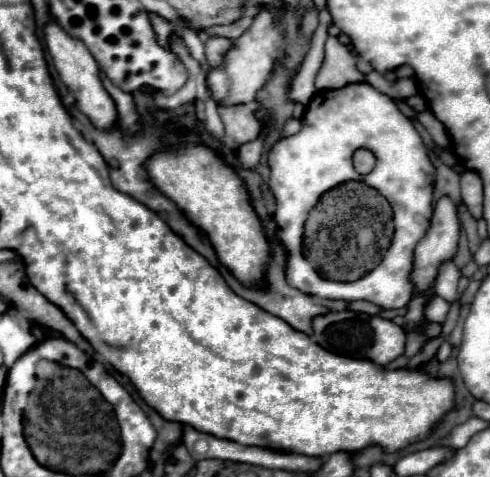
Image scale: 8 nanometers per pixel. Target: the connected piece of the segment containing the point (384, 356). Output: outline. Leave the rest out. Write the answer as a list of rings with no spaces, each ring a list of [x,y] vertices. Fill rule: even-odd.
[[[342,311],[336,315],[320,315],[312,323],[314,327],[314,339],[318,345],[328,347],[332,353],[350,357],[350,359],[368,359],[376,365],[388,365],[396,357],[404,353],[406,345],[406,331],[398,327],[396,323],[378,317],[378,315],[366,315],[366,313],[356,313],[356,311]],[[360,347],[360,353],[358,353]]]

